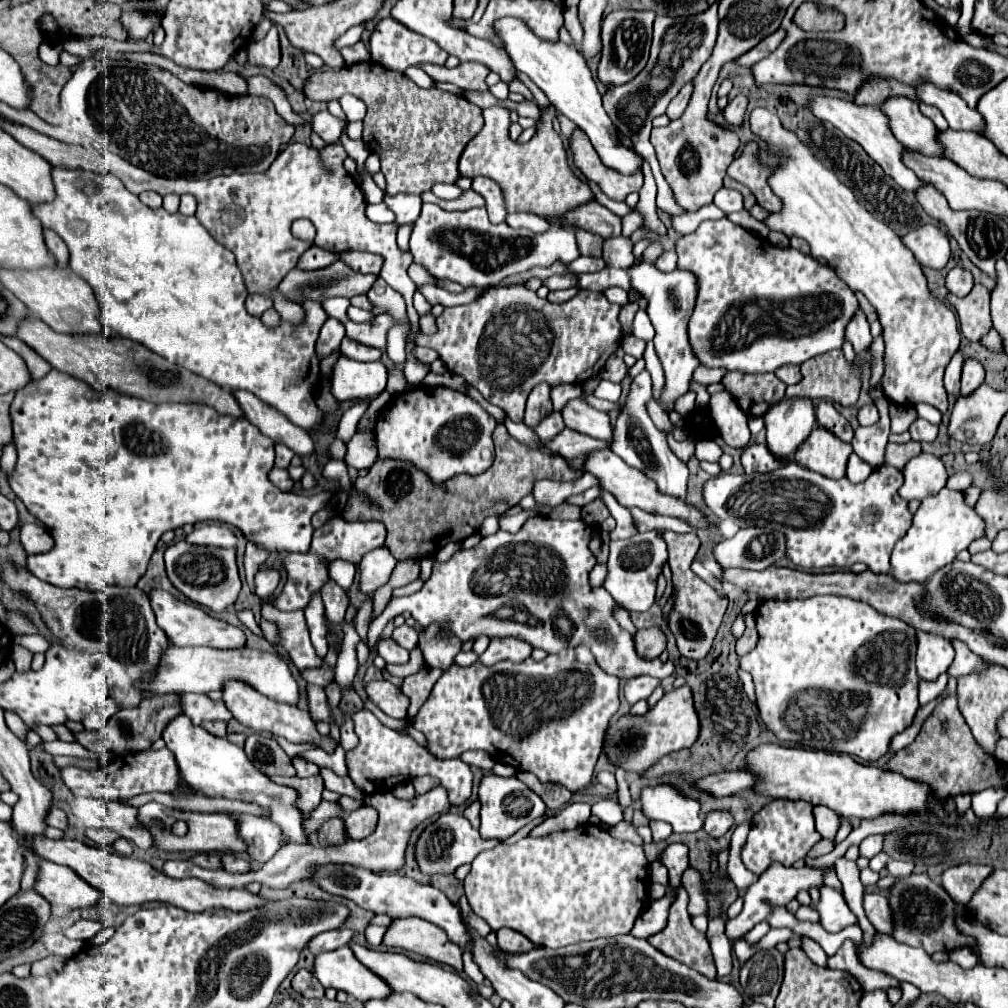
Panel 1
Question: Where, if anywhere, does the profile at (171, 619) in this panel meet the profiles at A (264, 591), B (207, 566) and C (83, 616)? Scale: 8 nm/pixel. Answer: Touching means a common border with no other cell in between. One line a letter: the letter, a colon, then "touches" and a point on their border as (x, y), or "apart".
A: apart
B: touches (197, 604)
C: touches (155, 619)

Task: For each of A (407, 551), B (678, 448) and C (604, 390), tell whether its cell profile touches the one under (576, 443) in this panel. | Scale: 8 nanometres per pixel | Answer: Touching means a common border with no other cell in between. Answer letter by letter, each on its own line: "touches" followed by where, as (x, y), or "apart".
A: touches (560, 456)
B: apart
C: apart

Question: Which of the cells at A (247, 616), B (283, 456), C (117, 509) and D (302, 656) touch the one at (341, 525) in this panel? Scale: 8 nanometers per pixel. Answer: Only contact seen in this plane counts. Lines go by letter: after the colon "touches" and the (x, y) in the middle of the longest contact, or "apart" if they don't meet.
A: apart
B: apart
C: touches (309, 546)
D: touches (285, 610)

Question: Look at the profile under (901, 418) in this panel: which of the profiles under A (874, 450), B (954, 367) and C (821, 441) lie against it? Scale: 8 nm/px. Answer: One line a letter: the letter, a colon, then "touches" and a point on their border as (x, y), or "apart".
A: touches (889, 418)
B: apart
C: apart

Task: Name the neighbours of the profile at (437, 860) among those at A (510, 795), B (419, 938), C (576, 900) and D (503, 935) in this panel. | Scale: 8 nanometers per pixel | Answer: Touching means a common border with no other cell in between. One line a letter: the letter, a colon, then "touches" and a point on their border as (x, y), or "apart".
A: touches (487, 839)
B: apart
C: touches (484, 850)
D: apart

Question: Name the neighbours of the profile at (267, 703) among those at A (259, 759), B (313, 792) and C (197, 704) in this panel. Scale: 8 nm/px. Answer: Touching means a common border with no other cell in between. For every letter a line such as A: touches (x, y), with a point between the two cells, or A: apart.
A: touches (263, 732)
B: apart
C: touches (227, 708)

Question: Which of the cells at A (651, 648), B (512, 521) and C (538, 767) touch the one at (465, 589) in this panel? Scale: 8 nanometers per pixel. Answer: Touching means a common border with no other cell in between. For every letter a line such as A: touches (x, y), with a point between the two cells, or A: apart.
A: touches (638, 653)
B: touches (519, 528)
C: touches (592, 654)

